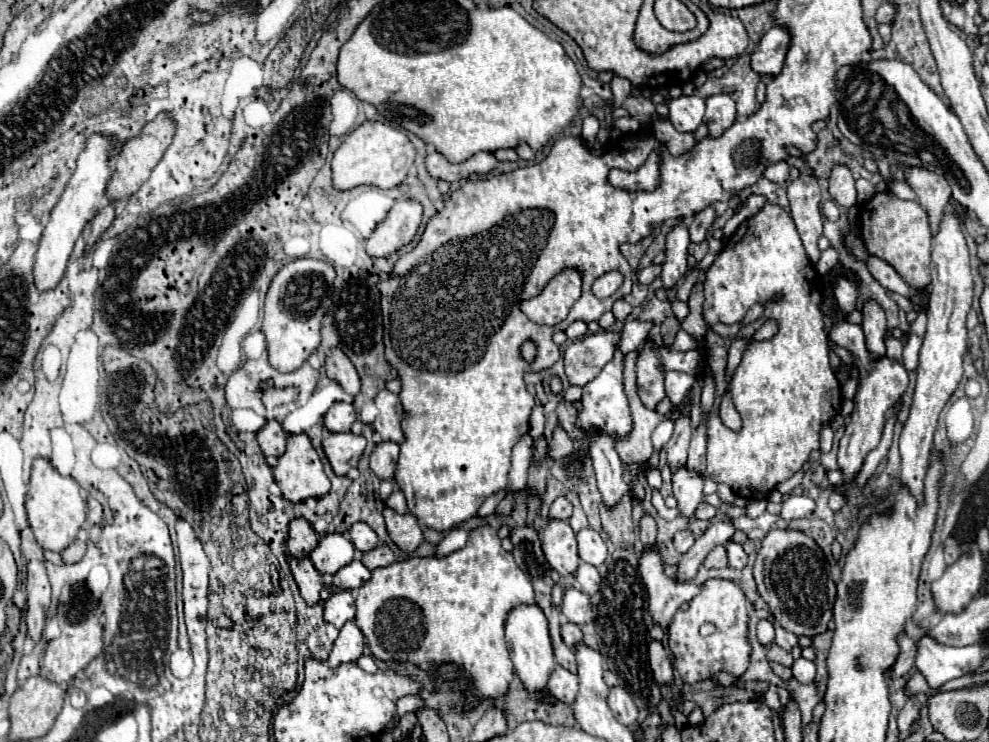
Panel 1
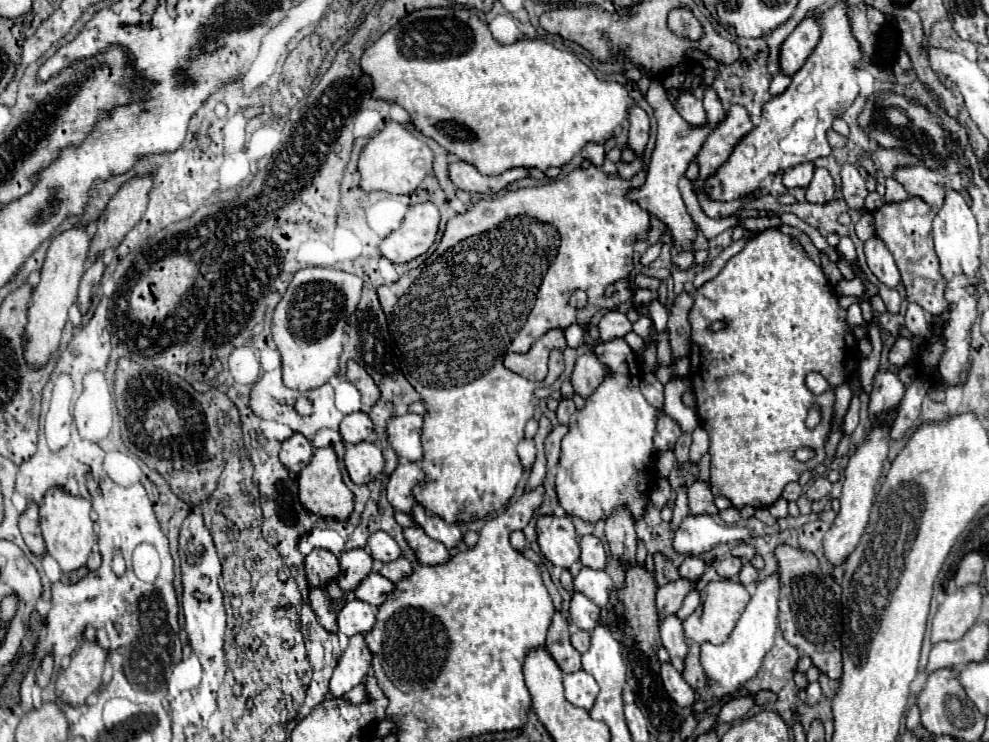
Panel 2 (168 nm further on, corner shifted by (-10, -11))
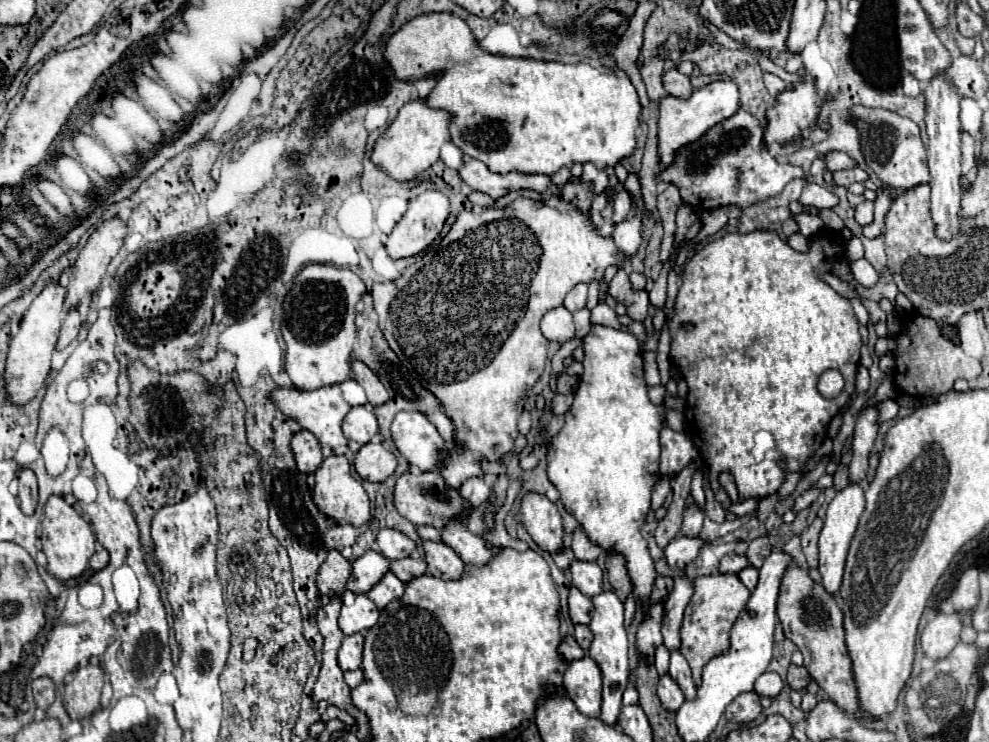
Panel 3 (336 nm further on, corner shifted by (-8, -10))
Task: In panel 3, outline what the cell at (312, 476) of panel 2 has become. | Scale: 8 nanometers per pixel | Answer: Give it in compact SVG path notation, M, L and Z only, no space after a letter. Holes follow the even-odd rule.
M330 455L322 461L322 465L314 471L314 489L312 499L316 507L330 519L344 519L346 523L360 527L370 519L370 501L362 487L362 483L352 477L350 465L342 455Z

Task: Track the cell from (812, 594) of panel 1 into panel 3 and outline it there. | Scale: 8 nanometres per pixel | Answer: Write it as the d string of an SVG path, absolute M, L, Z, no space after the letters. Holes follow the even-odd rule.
M790 565L784 573L780 595L778 595L778 619L782 623L784 635L802 651L804 667L810 677L820 685L820 689L834 701L840 709L860 717L858 697L852 679L852 665L846 653L844 643L844 627L842 627L842 611L836 603L836 597L824 589L822 583L810 579L806 569L798 565Z

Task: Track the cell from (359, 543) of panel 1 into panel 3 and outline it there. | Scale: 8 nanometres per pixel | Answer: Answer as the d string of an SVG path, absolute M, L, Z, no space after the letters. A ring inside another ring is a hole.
M382 529L376 537L376 543L378 543L380 553L390 561L404 559L416 549L416 543L396 529Z

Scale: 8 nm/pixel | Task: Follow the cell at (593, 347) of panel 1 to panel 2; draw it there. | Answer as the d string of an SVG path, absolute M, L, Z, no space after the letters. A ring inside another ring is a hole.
M582 354L576 360L574 372L572 372L572 386L574 392L582 398L590 396L606 378L606 368L600 364L600 360L594 354Z

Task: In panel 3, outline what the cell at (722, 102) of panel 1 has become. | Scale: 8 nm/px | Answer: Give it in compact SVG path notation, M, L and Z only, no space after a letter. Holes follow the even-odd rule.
M740 109L726 121L714 125L702 139L682 147L674 165L662 169L660 177L668 183L676 183L682 199L696 207L696 213L712 211L724 205L738 205L744 209L772 199L802 173L794 165L778 163L762 145L762 133L764 129L760 121Z

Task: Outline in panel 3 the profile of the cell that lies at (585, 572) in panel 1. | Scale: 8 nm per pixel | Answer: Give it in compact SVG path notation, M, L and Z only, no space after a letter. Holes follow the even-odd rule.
M572 561L570 565L570 575L572 583L586 595L586 597L596 597L604 589L604 575L602 569L596 563L586 563L586 561Z

